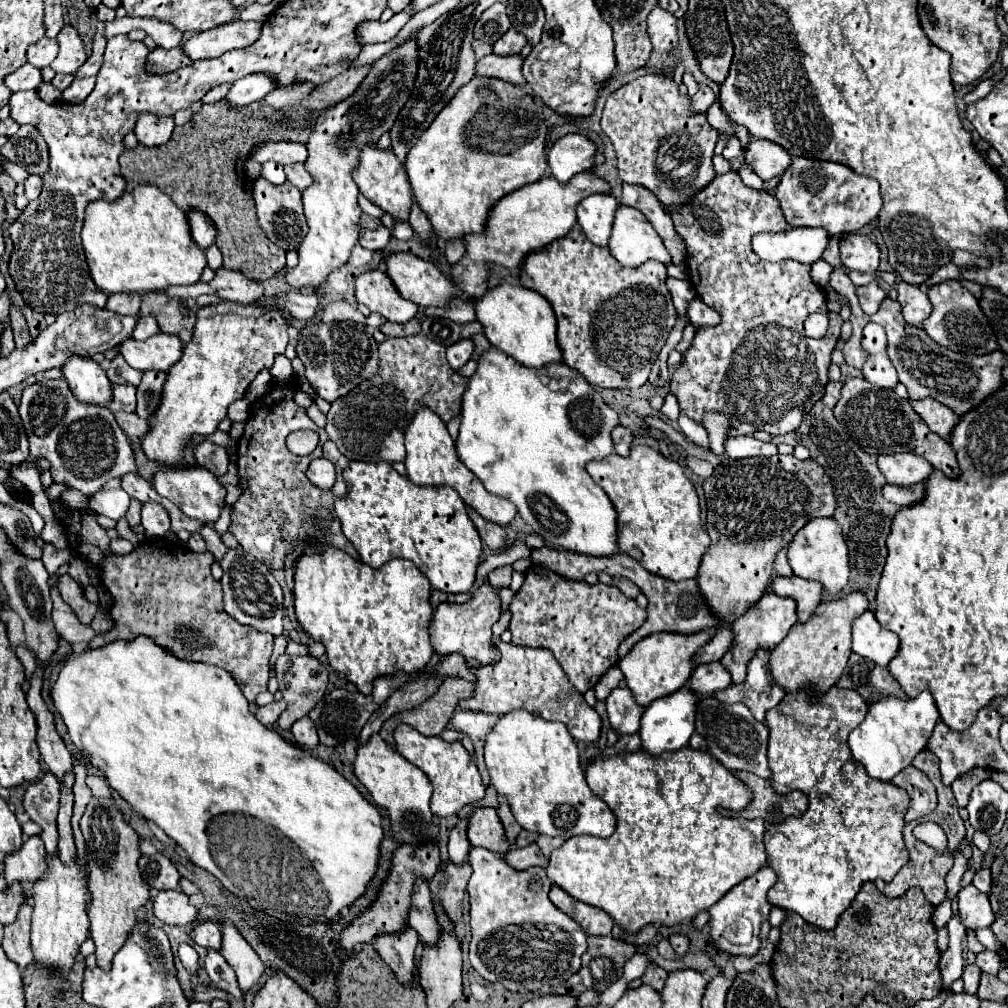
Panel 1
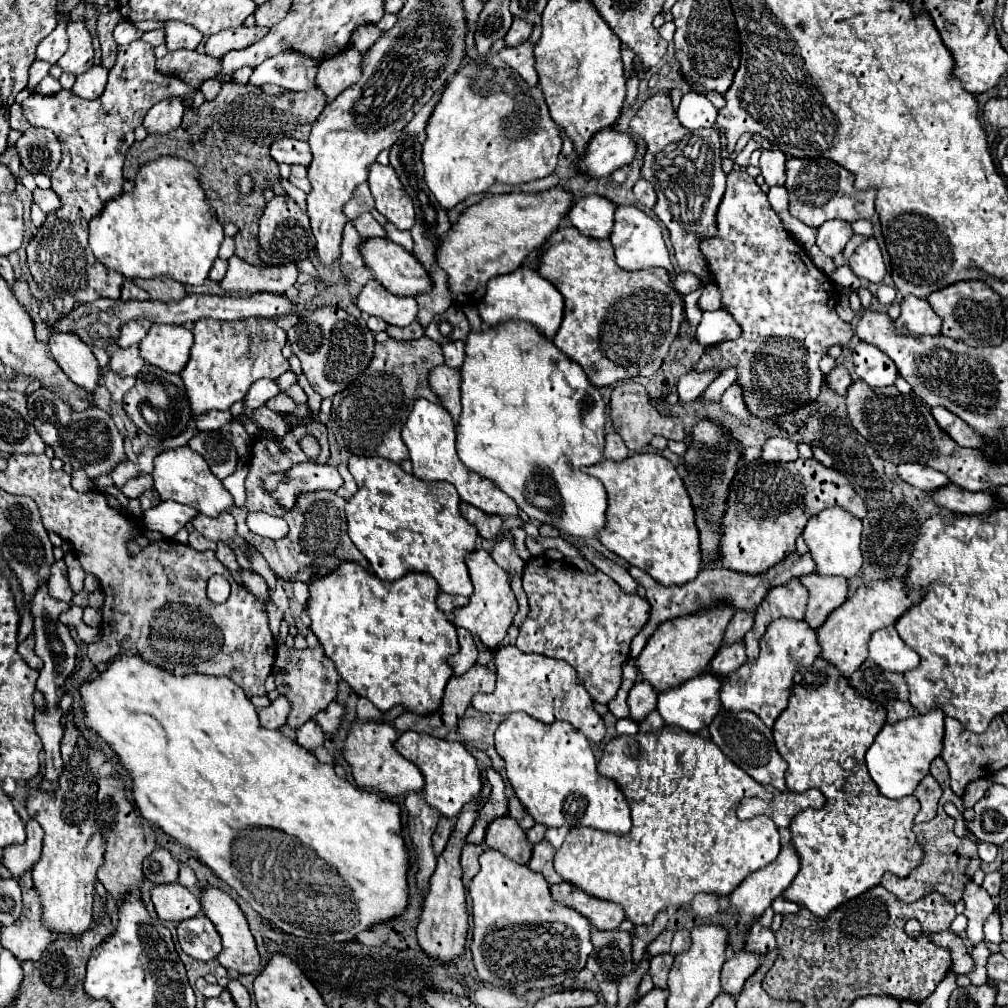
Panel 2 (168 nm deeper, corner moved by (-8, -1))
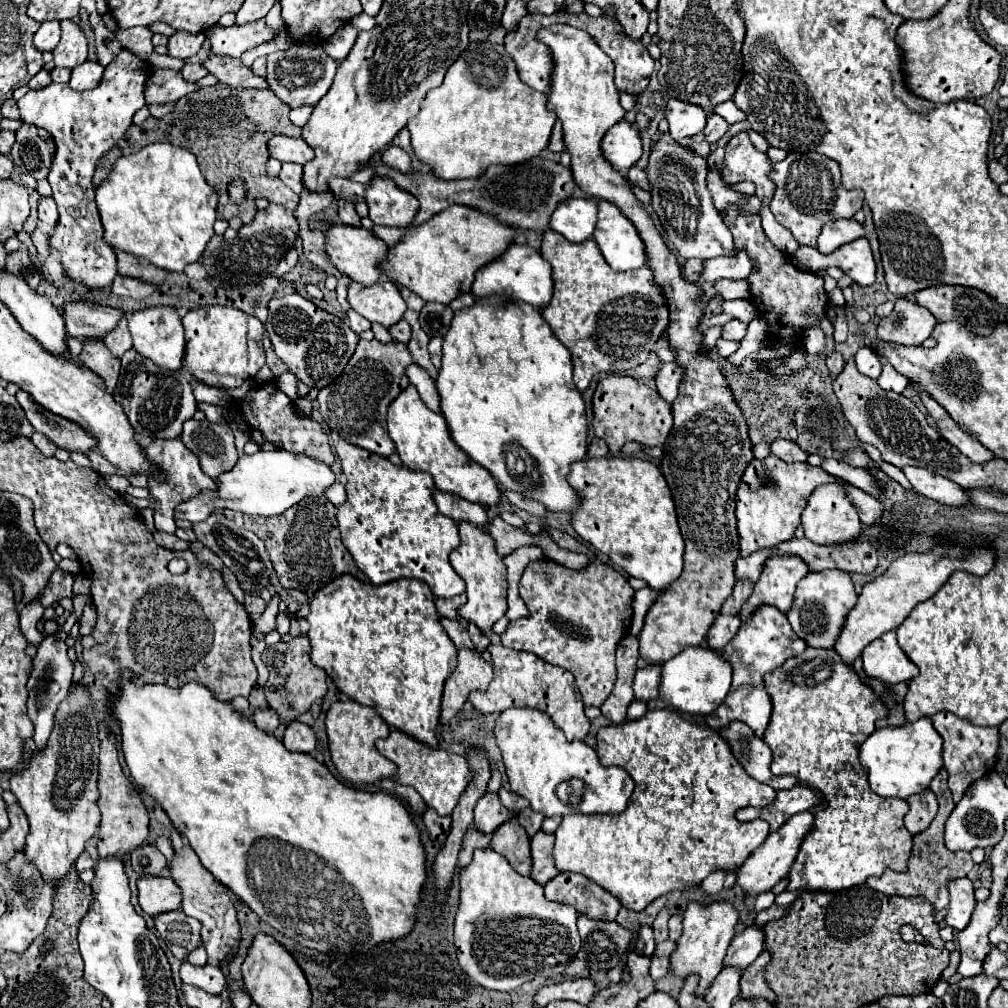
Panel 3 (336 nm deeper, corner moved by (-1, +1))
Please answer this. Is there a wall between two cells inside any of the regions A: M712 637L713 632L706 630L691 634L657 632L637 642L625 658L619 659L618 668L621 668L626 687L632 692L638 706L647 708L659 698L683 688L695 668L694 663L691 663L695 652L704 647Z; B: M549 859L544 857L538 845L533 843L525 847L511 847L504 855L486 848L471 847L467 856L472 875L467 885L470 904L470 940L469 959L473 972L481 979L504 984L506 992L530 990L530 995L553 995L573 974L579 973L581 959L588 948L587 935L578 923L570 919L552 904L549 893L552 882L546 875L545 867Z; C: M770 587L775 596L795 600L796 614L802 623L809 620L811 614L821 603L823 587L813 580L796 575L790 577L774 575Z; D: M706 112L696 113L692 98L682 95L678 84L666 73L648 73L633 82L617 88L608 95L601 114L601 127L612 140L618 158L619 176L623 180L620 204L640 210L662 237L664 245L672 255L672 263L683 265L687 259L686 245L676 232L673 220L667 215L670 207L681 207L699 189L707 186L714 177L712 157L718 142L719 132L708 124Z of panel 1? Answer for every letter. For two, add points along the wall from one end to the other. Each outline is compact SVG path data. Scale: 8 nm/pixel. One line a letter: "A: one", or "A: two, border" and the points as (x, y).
A: one
B: two, border (503, 855), (503, 859), (515, 869), (525, 869), (531, 865), (544, 867)
C: one
D: two, border (623, 183), (641, 184), (647, 187), (665, 210)

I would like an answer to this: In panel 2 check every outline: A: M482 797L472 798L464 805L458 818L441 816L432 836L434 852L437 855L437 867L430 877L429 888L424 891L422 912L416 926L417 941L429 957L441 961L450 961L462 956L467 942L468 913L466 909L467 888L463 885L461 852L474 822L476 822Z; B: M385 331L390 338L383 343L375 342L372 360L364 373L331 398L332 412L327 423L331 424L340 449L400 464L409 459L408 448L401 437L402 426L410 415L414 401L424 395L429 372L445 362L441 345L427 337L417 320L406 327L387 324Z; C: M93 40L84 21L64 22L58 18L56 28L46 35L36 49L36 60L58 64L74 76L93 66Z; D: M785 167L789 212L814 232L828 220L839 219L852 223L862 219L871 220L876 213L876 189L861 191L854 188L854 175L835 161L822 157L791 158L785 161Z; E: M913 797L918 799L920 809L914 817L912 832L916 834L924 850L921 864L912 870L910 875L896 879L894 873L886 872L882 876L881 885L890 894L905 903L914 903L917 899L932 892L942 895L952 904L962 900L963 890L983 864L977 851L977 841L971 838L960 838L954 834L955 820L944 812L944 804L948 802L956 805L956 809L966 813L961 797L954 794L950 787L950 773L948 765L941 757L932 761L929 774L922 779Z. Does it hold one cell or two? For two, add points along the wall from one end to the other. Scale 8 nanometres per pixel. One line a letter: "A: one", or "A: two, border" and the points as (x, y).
A: two, border (455, 819), (447, 843), (439, 856)
B: two, border (424, 335), (413, 339), (390, 338)
C: two, border (67, 22), (68, 46), (57, 59), (57, 62)
D: one
E: two, border (928, 774), (937, 782), (942, 792), (938, 800), (936, 813), (930, 820), (913, 824)

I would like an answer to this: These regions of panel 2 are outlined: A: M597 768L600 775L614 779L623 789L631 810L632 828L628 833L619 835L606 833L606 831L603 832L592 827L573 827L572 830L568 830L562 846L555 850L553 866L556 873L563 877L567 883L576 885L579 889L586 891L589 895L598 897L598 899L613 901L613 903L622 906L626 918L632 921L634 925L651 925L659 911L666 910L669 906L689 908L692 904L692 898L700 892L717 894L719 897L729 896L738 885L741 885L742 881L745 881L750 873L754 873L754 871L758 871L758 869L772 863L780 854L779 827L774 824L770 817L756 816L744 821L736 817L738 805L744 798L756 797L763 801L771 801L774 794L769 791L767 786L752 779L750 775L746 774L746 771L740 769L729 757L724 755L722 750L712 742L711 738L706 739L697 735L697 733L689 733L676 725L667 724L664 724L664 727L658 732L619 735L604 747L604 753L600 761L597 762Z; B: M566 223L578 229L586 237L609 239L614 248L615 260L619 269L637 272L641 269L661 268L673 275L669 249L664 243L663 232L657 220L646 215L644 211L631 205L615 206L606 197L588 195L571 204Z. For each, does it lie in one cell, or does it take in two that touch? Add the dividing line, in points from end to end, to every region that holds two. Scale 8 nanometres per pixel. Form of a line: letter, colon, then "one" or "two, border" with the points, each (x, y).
A: one
B: two, border (616, 206), (613, 222), (609, 238)

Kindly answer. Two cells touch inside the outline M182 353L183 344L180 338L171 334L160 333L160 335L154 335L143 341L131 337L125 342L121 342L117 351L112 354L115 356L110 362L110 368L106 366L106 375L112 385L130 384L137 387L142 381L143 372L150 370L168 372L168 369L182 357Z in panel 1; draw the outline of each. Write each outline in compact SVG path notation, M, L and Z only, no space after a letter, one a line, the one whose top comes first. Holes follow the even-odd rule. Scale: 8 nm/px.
M160 333L143 341L128 338L120 343L117 352L129 366L141 372L168 372L168 369L182 357L183 344L177 336Z
M117 351L112 355L115 356L112 358L112 362L110 362L110 368L106 366L106 375L108 375L110 383L112 385L130 384L131 386L137 387L142 381L143 372L129 366Z

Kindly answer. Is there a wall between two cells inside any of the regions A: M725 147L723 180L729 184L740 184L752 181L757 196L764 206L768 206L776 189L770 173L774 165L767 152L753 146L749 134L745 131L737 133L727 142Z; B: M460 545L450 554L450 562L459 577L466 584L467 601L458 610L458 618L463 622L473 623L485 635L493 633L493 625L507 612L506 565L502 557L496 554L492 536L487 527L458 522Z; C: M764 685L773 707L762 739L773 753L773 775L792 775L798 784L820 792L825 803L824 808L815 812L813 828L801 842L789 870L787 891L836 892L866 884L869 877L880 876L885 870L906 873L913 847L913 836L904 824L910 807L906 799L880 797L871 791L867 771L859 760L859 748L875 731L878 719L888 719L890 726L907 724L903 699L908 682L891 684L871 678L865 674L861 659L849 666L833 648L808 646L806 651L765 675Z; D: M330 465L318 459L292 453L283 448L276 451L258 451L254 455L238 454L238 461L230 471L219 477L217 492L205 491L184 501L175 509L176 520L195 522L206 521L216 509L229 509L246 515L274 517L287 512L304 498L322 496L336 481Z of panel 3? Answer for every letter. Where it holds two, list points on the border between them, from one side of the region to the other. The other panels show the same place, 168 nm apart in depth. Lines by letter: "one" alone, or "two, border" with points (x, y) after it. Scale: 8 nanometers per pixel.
A: one
B: one
C: two, border (852, 666), (858, 678), (872, 690), (887, 709), (886, 718)
D: one

